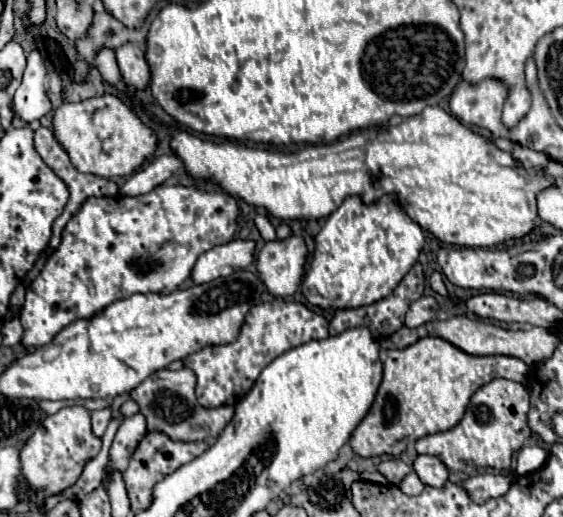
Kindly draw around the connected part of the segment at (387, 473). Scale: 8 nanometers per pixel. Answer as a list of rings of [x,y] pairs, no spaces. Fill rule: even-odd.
[[[384,459],[384,461],[378,465],[378,471],[380,471],[392,485],[396,485],[396,483],[400,483],[400,481],[412,471],[412,467],[406,465],[404,461],[400,461],[400,459]]]

